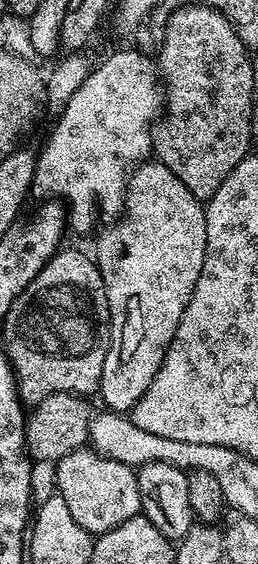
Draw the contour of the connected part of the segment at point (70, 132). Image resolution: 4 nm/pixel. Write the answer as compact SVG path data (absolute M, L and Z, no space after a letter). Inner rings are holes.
M117 51L114 55L109 55L101 64L94 66L90 70L89 75L79 85L79 89L75 89L71 99L66 105L66 109L62 111L61 115L56 116L53 128L49 131L49 136L45 139L45 144L39 147L37 151L37 168L33 174L34 192L38 191L41 197L52 197L65 204L67 208L67 223L70 228L73 227L79 234L85 235L93 227L93 222L97 219L97 203L101 206L101 211L105 215L113 215L117 217L125 210L125 187L129 183L129 177L133 173L135 167L141 166L150 158L153 151L153 124L157 122L159 116L163 111L163 83L159 78L159 67L156 62L153 63L141 51Z

